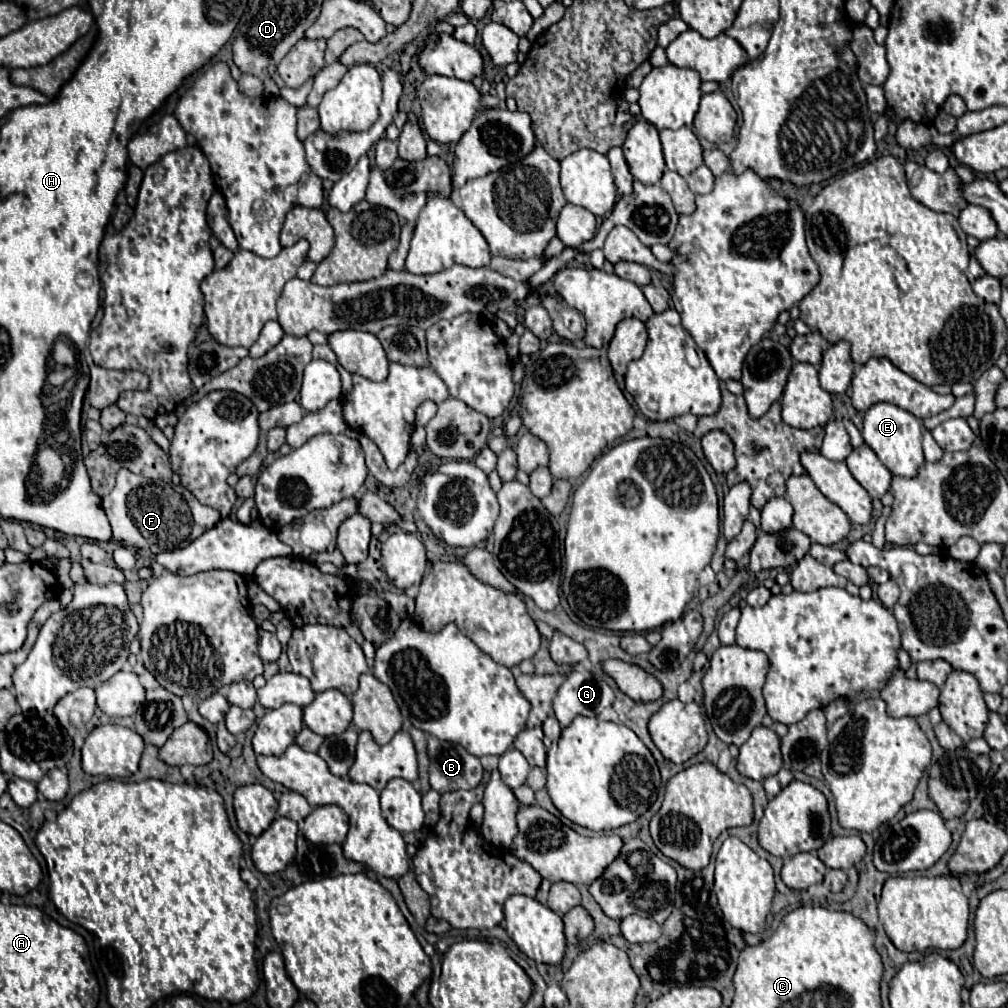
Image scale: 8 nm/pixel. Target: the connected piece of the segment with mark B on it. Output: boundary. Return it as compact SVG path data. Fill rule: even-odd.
M429 737L429 781L439 793L457 789L475 789L483 779L479 757L467 753L461 745Z

